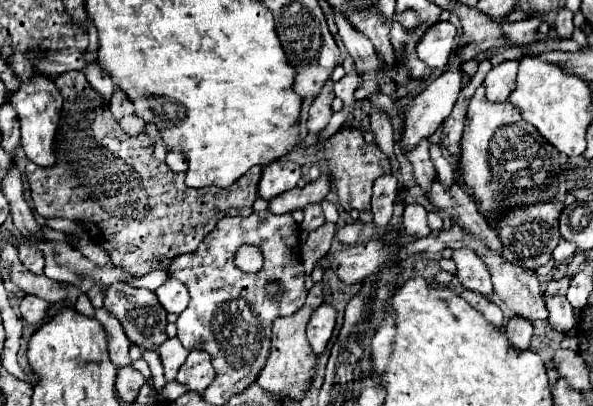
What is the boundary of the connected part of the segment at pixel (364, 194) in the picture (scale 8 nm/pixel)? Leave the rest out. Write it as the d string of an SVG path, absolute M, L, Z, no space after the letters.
M341 129L337 135L333 135L327 141L327 163L333 177L333 183L337 187L339 201L345 211L357 209L357 211L369 211L371 209L371 187L373 181L385 173L391 173L391 163L381 149L375 145L367 145L361 131L357 129Z

